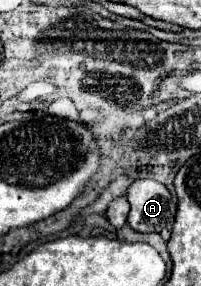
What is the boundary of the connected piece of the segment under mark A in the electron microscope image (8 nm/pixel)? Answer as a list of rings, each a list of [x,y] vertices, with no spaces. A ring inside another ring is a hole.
[[[135,180],[127,190],[131,212],[129,226],[135,232],[161,232],[173,226],[177,198],[157,180]]]

